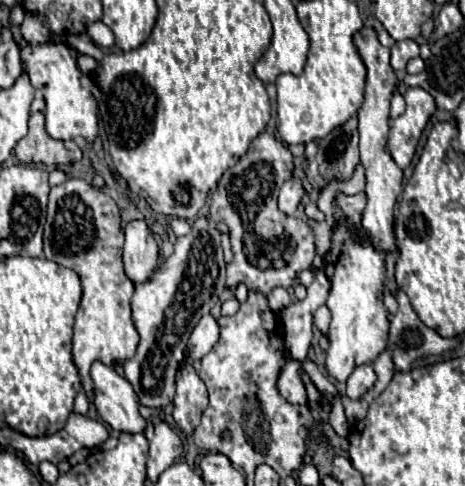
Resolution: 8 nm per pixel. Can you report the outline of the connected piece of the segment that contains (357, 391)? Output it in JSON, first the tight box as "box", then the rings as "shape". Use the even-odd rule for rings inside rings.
{"box":[347,366,377,400],"shape":[[[357,366],[353,374],[347,378],[347,396],[351,400],[359,400],[367,390],[371,390],[377,382],[377,374],[373,372],[373,366]]]}

